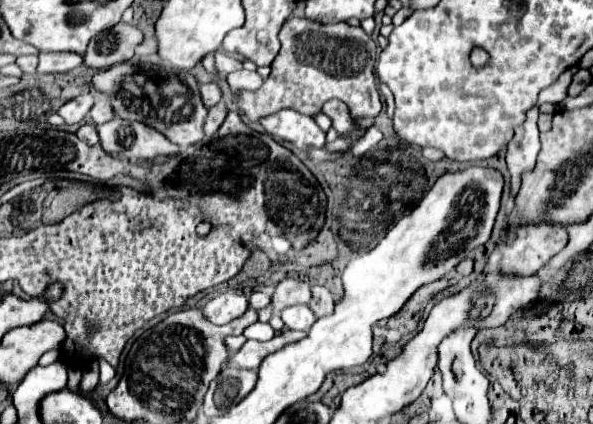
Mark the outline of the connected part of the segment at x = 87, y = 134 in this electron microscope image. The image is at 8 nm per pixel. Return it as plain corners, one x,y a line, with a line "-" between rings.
82,124
82,126
78,128
78,132
76,132
76,136
78,136
80,140
84,140
84,142
88,142
90,146
94,146
94,144
98,144
98,132
96,132
96,126
94,126
94,124

